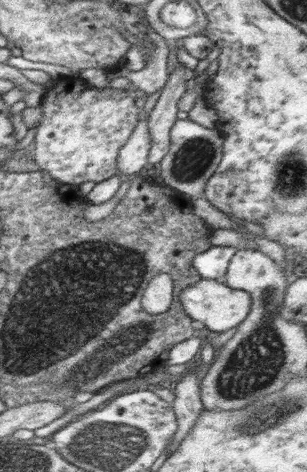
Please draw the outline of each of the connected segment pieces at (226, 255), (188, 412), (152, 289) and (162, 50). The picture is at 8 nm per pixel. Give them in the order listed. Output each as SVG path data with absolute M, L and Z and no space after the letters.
M211 246L193 258L193 267L201 278L224 281L230 259L235 255L236 247Z
M198 367L194 369L194 372L189 369L175 386L175 398L172 405L177 416L178 428L173 436L174 440L168 447L170 453L177 449L181 440L190 432L191 426L194 426L200 411L204 409L198 371Z
M160 273L145 288L141 305L146 312L160 319L162 314L169 309L175 297L171 276L168 273Z
M148 23L148 35L152 39L154 50L150 50L148 62L142 70L138 72L130 71L125 66L112 68L107 71L107 81L110 82L115 78L126 77L134 89L141 94L148 96L160 92L169 80L167 68L167 58L170 50L166 41L162 38Z

